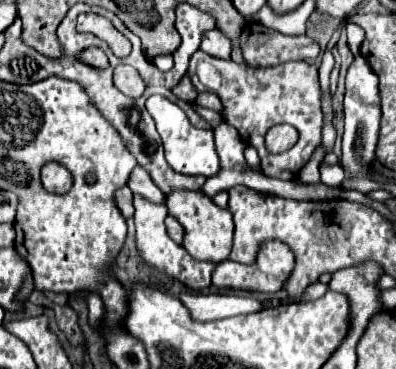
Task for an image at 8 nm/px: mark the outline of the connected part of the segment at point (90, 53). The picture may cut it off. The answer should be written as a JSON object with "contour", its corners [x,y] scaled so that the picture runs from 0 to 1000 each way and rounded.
{"contour":[[[220,130],[202,141],[202,152],[197,152],[207,168],[217,168],[217,173],[227,173],[227,179],[237,179],[237,184],[273,184],[275,165],[258,133],[250,130]]]}

